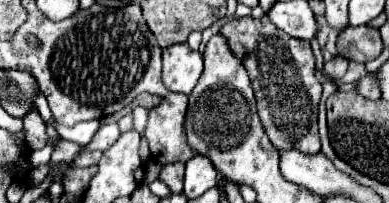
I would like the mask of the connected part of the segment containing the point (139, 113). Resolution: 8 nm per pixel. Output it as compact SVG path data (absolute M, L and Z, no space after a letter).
M134 108L132 118L134 118L134 130L138 130L142 134L144 126L146 126L146 120L148 120L148 110L146 108Z

